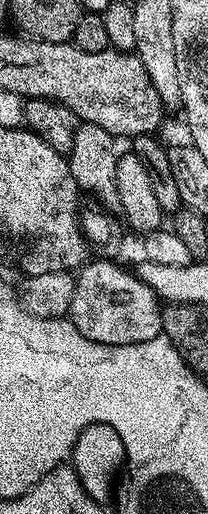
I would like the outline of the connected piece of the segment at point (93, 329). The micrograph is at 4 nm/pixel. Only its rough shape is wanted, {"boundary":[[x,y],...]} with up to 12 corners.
{"boundary":[[116,259],[75,274],[67,316],[94,343],[161,336],[162,302]]}

